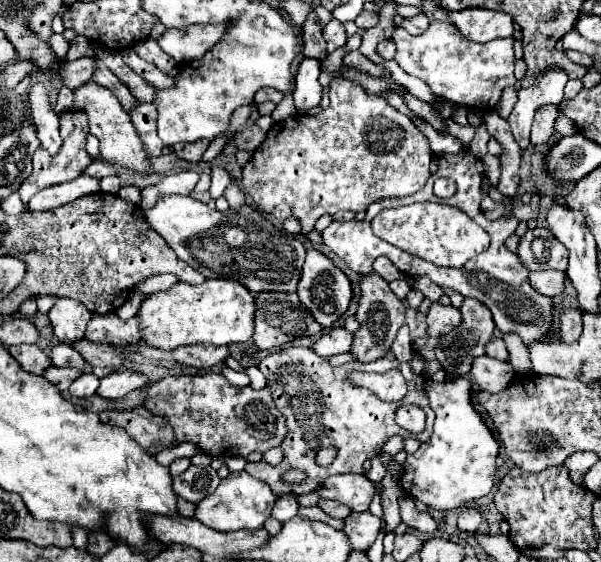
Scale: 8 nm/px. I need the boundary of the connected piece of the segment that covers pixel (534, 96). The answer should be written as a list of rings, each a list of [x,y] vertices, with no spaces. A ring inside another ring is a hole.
[[[550,67],[536,77],[532,87],[518,89],[518,101],[508,117],[508,125],[518,145],[522,145],[522,149],[530,145],[530,127],[536,111],[542,105],[560,103],[566,81],[568,81],[568,75],[560,67]]]

